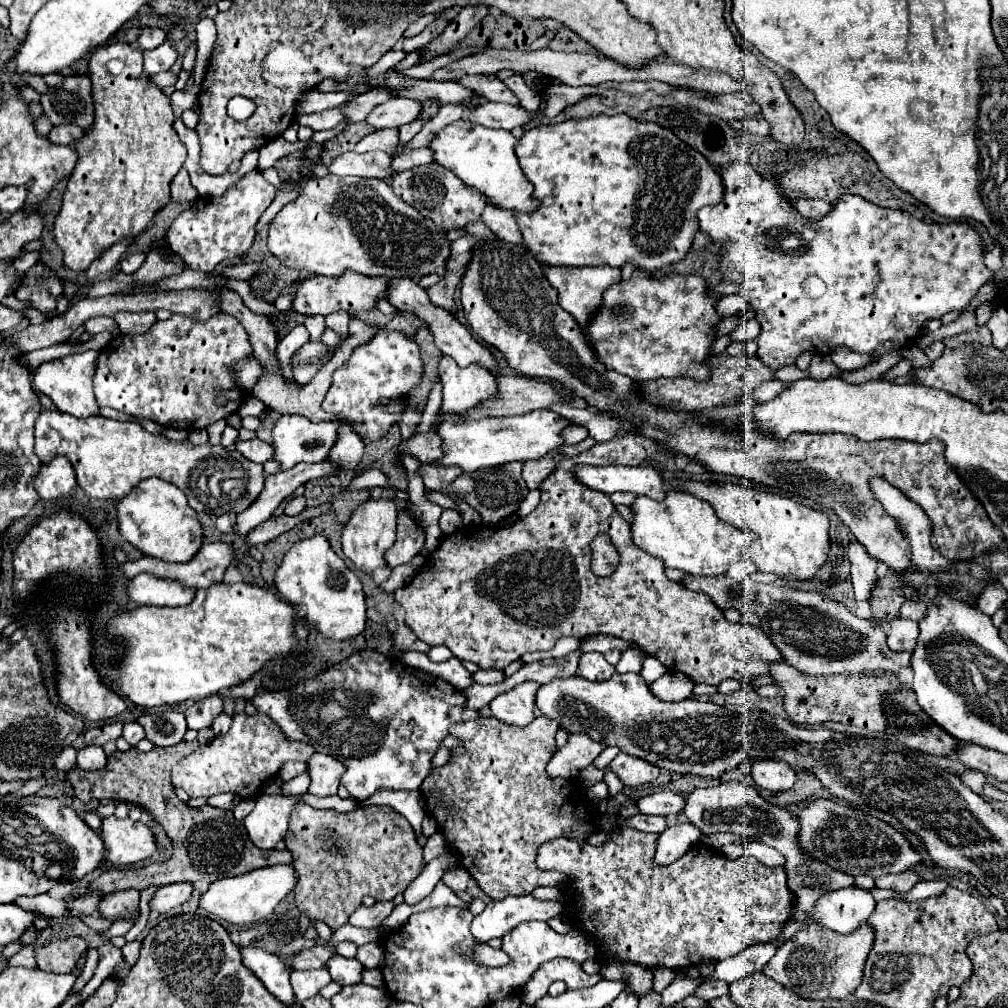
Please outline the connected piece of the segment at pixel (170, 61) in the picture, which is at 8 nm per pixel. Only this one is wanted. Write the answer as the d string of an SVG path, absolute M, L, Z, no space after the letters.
M163 42L159 48L143 52L145 74L153 76L159 72L167 72L175 64L175 60L177 60L177 50L169 42Z

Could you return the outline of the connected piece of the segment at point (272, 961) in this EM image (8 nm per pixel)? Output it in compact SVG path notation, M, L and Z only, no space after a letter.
M239 946L239 952L245 968L251 970L277 1000L295 1004L295 994L289 982L289 968L281 962L279 956L255 946Z

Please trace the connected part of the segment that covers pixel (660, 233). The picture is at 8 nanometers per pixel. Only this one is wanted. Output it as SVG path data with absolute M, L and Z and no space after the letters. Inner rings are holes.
M599 114L599 116L591 116L591 118L571 118L571 120L561 122L561 124L535 126L535 128L527 130L523 134L523 138L515 144L515 154L519 158L523 174L535 186L533 198L541 200L541 206L539 206L537 212L533 212L533 214L515 214L515 220L517 220L519 230L523 234L525 248L535 258L539 258L541 264L549 264L549 266L601 266L601 264L607 264L607 266L621 268L625 262L633 262L637 268L643 268L647 272L655 272L661 266L675 264L681 258L685 258L685 254L691 248L693 236L699 230L699 226L697 226L697 210L703 208L703 206L709 206L709 204L717 204L723 198L721 176L705 160L703 154L699 154L695 148L691 148L683 140L679 140L671 130L661 128L661 126L657 126L653 122L639 122L635 118L629 118L627 114L615 114L615 116Z

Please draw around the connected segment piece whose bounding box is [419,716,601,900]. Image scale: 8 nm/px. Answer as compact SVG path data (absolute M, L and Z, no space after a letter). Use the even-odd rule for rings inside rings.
M479 716L479 718L475 718L475 720L467 720L467 722L461 722L461 724L453 724L451 726L451 734L453 736L457 736L457 738L461 738L463 740L463 746L461 748L455 748L453 752L455 752L455 756L453 756L453 760L449 762L449 764L445 764L445 766L441 766L441 768L435 768L429 776L427 776L427 780L421 784L421 794L423 794L423 798L425 798L425 806L427 806L427 812L429 812L429 816L433 816L435 820L437 820L437 826L439 826L439 832L445 836L445 842L449 844L447 848L453 852L453 854L459 854L459 866L461 868L465 868L475 880L477 880L477 884L479 884L479 888L489 896L489 898L493 898L493 900L503 900L505 896L525 896L525 894L531 894L535 888L539 888L539 886L561 886L561 884L565 884L565 876L561 876L561 872L545 872L545 870L539 870L537 866L535 866L535 852L537 852L537 848L543 844L543 842L547 842L549 838L571 838L571 840L581 840L581 836L579 834L593 834L593 832L597 832L599 830L599 826L597 826L597 820L599 820L599 812L597 810L593 810L593 808L589 808L589 814L585 814L585 818L583 820L579 820L579 816L577 816L577 804L589 804L589 802L583 802L583 792L581 792L581 784L579 784L579 780L561 780L561 778L551 778L549 774L547 774L547 770L545 770L545 766L547 766L547 762L549 762L549 758L553 756L553 752L555 752L555 732L559 730L559 724L557 724L557 720L549 720L547 716L539 716L539 718L535 718L531 724L527 724L527 726L511 726L511 724L505 724L505 722L501 722L501 720L495 720L495 718L483 718L483 716Z

